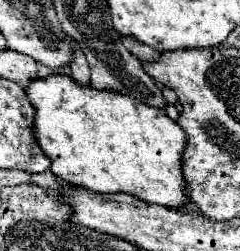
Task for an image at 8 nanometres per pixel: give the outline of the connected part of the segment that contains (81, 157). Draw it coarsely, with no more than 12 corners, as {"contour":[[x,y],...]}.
{"contour":[[31,82],[51,172],[181,208],[187,136],[161,108]]}

